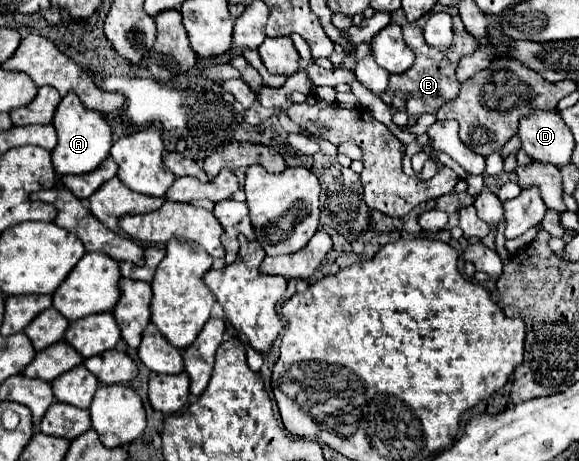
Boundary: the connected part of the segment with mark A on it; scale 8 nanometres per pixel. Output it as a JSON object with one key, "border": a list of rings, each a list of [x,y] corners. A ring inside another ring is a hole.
{"border":[[[69,92],[61,102],[53,118],[53,126],[57,130],[57,146],[51,150],[53,168],[57,174],[85,174],[95,170],[107,156],[111,148],[111,128],[103,114],[95,110],[87,110],[81,100]]]}

